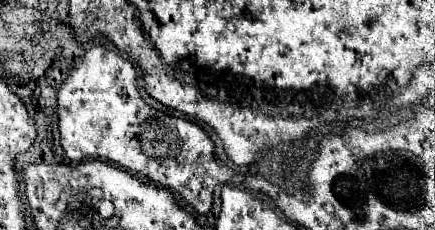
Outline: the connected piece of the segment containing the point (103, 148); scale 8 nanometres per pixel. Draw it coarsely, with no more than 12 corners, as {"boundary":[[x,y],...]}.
{"boundary":[[105,46],[59,88],[63,150],[177,192],[231,182],[207,132],[147,106]]}

